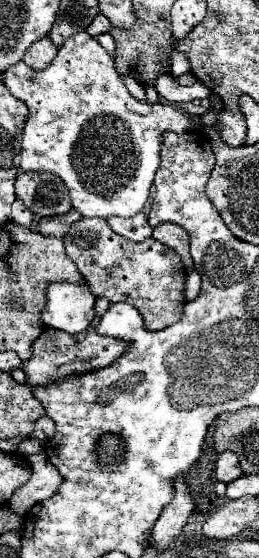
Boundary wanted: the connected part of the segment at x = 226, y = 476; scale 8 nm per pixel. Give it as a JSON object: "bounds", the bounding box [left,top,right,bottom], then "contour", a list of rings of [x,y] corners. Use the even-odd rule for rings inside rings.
{"bounds":[215,450,243,484],"contour":[[[227,450],[227,452],[221,452],[217,456],[217,464],[215,464],[217,480],[229,484],[231,480],[237,480],[241,474],[243,474],[243,470],[239,468],[239,460],[237,460],[237,456],[233,452]]]}

